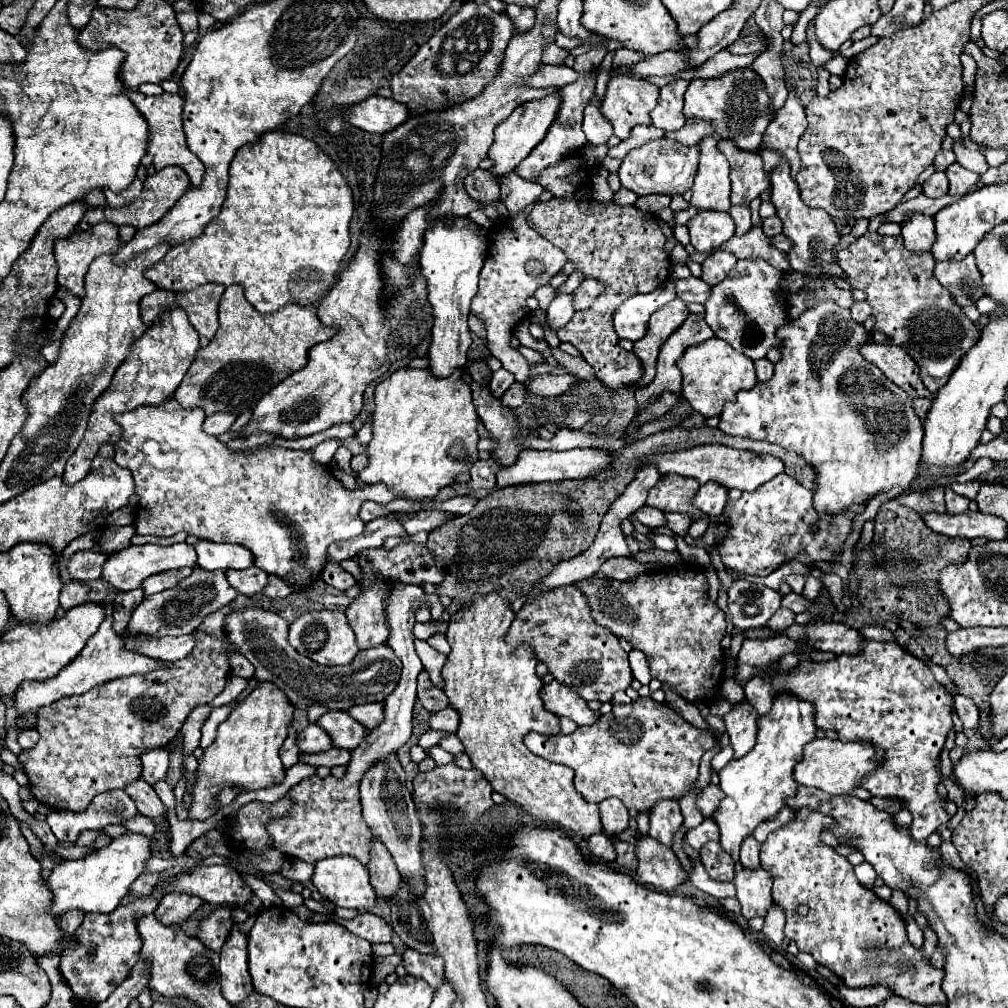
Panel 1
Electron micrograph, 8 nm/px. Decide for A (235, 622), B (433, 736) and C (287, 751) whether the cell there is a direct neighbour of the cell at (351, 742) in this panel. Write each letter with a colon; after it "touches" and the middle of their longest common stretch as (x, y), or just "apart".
A: touches (338, 710)
B: apart
C: apart

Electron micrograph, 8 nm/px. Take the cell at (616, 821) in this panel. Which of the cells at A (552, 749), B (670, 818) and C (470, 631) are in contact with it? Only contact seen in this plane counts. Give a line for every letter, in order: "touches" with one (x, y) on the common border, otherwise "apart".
A: touches (617, 798)
B: apart
C: touches (600, 819)

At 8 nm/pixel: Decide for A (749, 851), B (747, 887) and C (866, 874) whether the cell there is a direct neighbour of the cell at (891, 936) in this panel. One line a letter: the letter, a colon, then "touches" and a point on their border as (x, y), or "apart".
A: touches (759, 853)
B: touches (772, 880)
C: touches (858, 879)

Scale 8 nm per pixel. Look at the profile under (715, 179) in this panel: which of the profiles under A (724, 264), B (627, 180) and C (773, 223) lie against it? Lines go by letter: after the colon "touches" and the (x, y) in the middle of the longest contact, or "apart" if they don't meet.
A: apart
B: touches (697, 167)
C: apart

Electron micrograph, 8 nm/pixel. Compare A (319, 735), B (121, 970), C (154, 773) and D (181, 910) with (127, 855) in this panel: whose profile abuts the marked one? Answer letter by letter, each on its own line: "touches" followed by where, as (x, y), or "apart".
A: apart
B: touches (103, 912)
C: apart
D: apart

